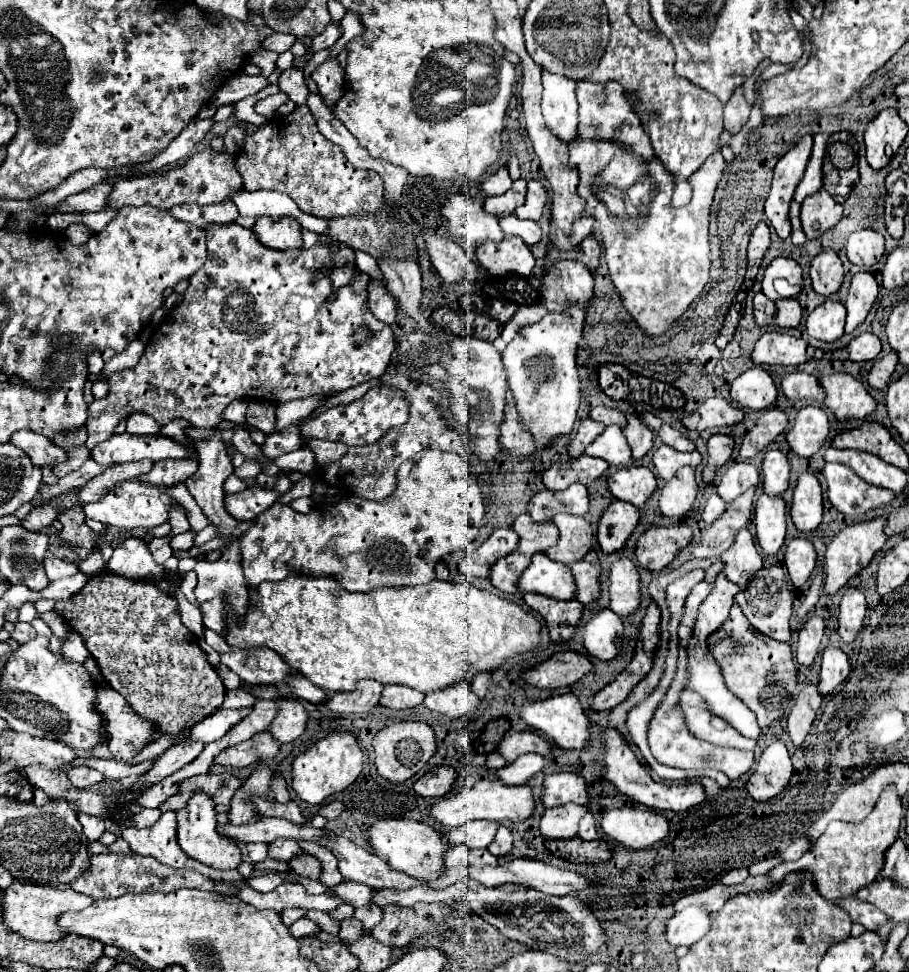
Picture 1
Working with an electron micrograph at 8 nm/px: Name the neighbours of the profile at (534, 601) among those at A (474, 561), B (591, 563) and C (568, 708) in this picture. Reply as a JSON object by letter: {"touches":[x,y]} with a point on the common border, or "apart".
{"A":"apart","B":{"touches":[579,601]},"C":"apart"}

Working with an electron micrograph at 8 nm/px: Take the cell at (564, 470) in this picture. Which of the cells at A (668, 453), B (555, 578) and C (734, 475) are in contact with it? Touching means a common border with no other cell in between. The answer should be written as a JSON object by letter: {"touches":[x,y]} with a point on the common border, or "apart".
{"A":"apart","B":"apart","C":"apart"}

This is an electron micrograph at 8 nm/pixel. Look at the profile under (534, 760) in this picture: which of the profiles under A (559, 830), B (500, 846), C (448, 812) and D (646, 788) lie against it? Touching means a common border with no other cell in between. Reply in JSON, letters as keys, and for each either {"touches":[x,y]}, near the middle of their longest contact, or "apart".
{"A":"apart","B":"apart","C":{"touches":[510,784]},"D":"apart"}

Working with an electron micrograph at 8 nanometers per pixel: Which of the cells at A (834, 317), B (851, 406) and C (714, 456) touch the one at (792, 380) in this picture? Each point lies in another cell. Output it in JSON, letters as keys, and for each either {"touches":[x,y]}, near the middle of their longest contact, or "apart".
{"A":"apart","B":{"touches":[824,391]},"C":"apart"}

